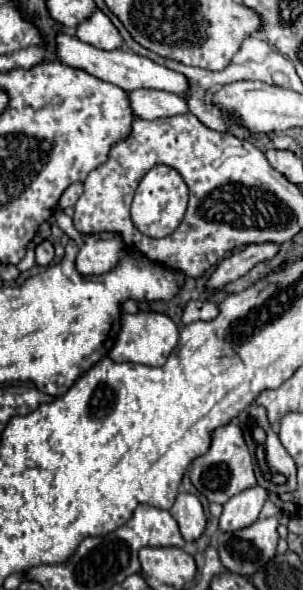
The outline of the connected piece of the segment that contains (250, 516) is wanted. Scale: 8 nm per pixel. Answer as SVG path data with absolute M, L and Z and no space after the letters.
M253 487L231 497L223 505L223 513L219 517L219 531L227 533L253 525L259 517L265 499L267 499L267 491L263 487Z

